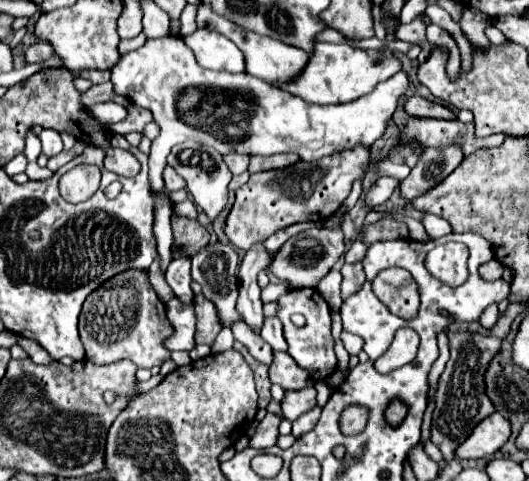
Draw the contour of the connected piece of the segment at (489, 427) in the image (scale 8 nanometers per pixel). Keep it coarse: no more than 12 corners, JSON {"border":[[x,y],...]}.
{"border":[[501,413],[483,419],[457,449],[461,459],[497,453],[511,437]]}

